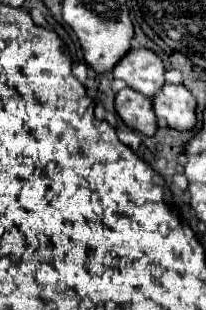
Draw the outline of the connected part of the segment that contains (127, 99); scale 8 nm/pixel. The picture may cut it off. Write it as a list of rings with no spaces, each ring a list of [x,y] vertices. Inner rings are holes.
[[[121,89],[115,95],[115,111],[123,119],[123,123],[143,135],[153,135],[157,129],[157,117],[151,107],[151,99],[137,93],[135,89]]]

